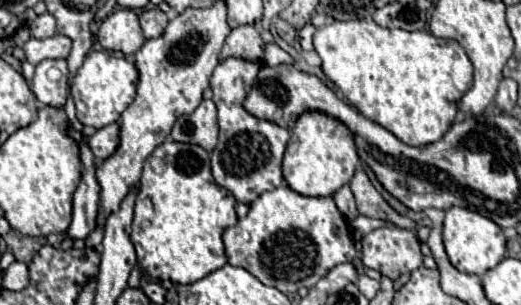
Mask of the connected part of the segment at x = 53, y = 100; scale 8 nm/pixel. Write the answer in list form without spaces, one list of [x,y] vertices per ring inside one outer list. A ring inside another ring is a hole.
[[[67,59],[41,61],[35,67],[35,75],[31,79],[31,91],[35,93],[41,105],[49,105],[55,109],[65,107],[69,95]]]

